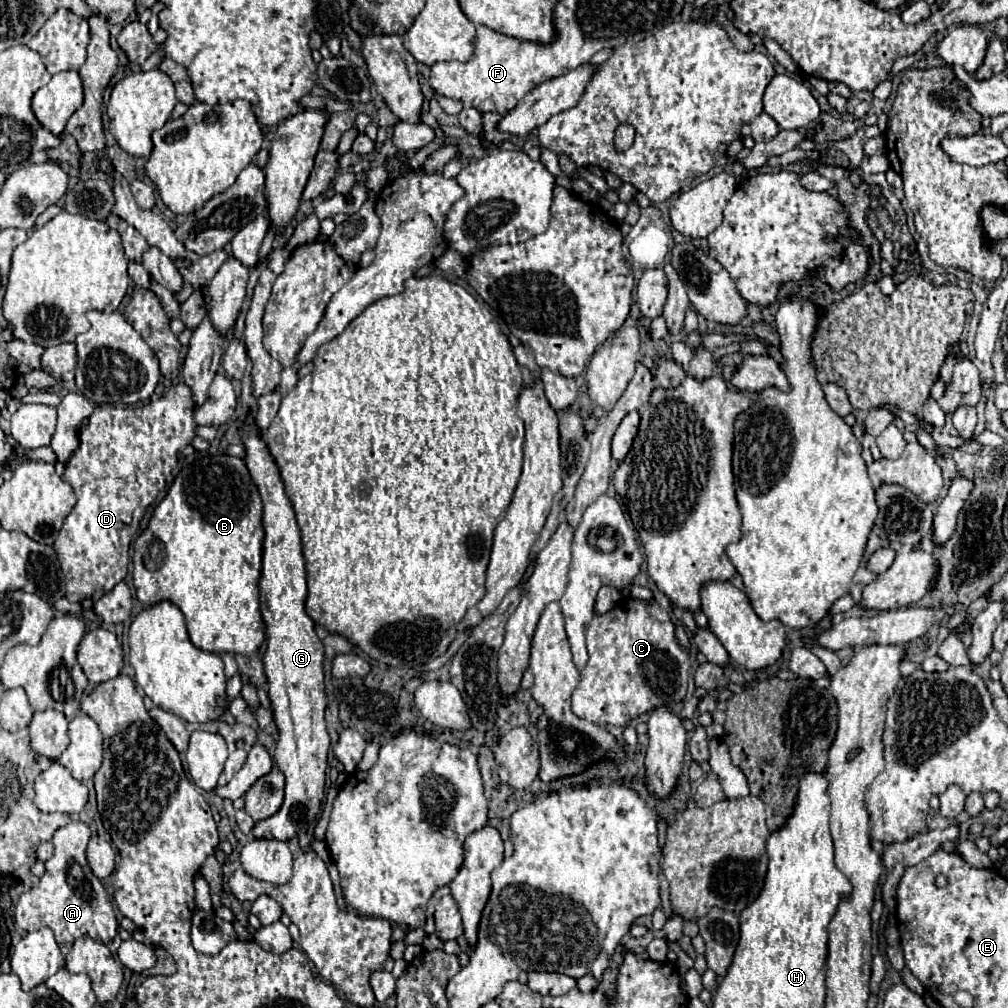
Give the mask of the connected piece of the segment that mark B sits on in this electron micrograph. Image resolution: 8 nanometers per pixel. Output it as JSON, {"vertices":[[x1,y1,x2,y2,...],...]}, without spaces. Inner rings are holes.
{"vertices":[[204,455,184,467,164,501,154,509,146,531,134,541,134,587,138,601,152,607,160,601,174,603,186,617,190,641,216,655,252,655,260,649,266,629,260,615,258,579,262,571,262,499,246,463,230,455]]}

